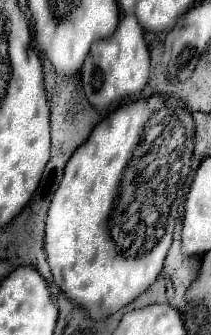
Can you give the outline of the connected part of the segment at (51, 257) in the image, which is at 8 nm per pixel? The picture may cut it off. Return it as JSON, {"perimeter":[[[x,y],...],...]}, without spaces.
{"perimeter":[[[139,99],[119,107],[93,129],[91,137],[71,155],[61,185],[57,187],[47,211],[45,251],[47,263],[53,271],[53,281],[93,319],[113,315],[145,293],[161,273],[171,245],[175,225],[169,225],[169,229],[161,233],[161,241],[157,241],[149,253],[141,253],[141,257],[125,257],[125,253],[117,253],[117,245],[113,245],[113,237],[109,237],[113,193],[117,193],[121,173],[133,157],[137,141],[141,141],[141,131],[151,113],[147,103],[147,99]]]}

